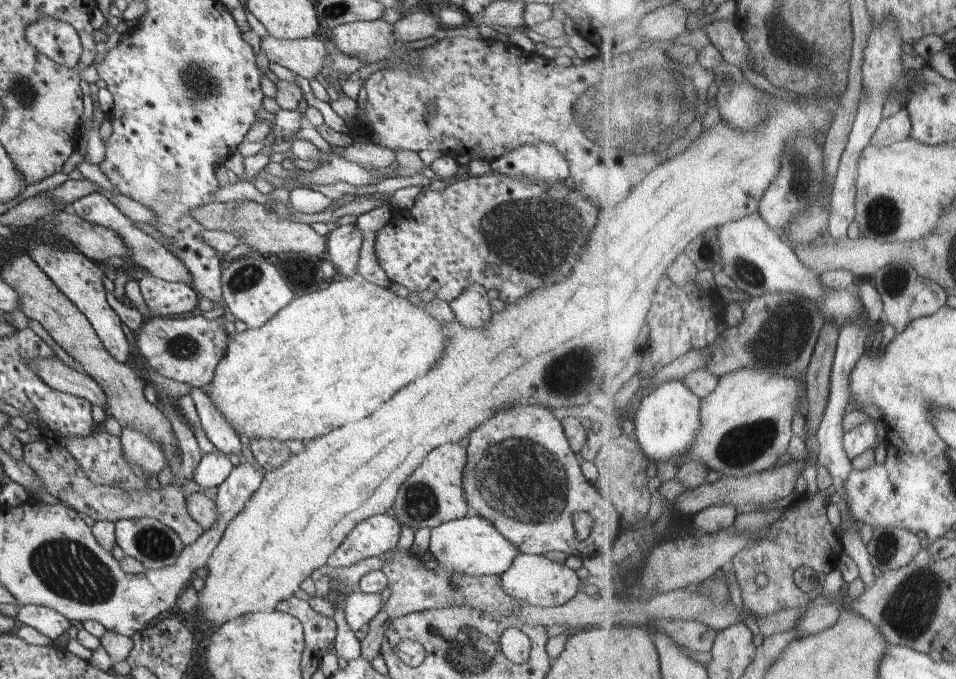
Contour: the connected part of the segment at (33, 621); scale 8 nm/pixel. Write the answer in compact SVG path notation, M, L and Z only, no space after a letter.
M26 605L23 606L16 617L22 624L32 626L40 634L48 636L53 641L58 640L62 634L70 629L70 620L60 614L58 610L40 606Z

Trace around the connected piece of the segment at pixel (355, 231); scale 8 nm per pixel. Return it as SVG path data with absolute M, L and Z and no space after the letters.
M358 225L339 226L326 239L325 258L336 268L339 278L358 275L359 250L362 244L362 230Z

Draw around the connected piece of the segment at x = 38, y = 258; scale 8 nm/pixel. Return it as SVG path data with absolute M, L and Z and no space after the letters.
M30 244L28 254L30 258L40 266L40 270L48 275L48 278L56 284L56 288L59 288L81 311L84 316L91 322L92 328L99 336L100 342L103 342L104 350L108 351L108 354L120 362L120 364L128 363L130 360L129 355L131 348L128 344L128 338L124 336L122 329L122 322L118 314L108 305L106 296L104 293L104 280L105 266L90 260L82 253L66 246L64 244Z

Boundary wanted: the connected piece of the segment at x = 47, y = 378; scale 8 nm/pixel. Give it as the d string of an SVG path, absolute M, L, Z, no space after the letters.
M36 358L36 360L29 360L28 366L51 389L84 398L108 413L106 394L104 394L102 386L92 376L88 376L85 371L76 371L58 358L50 358L50 360Z

